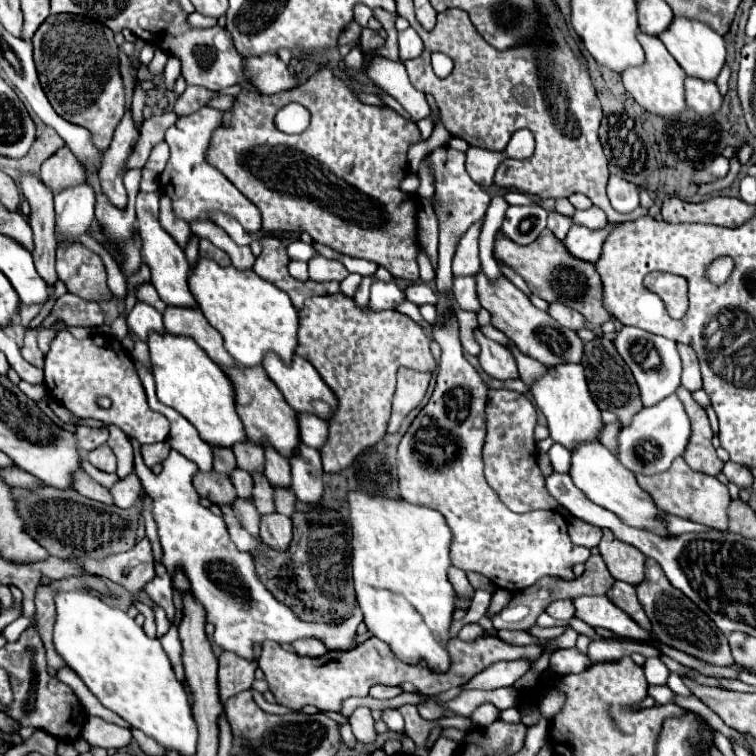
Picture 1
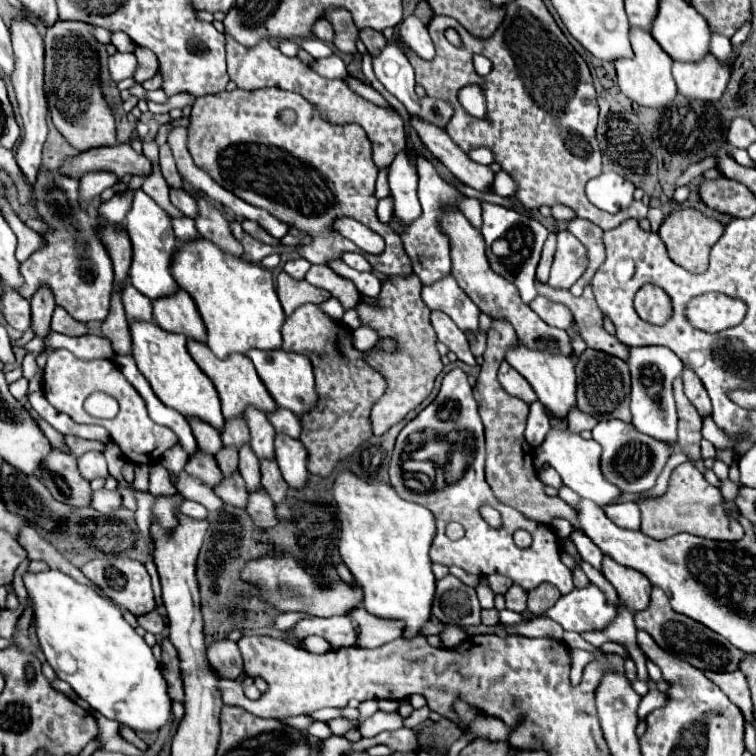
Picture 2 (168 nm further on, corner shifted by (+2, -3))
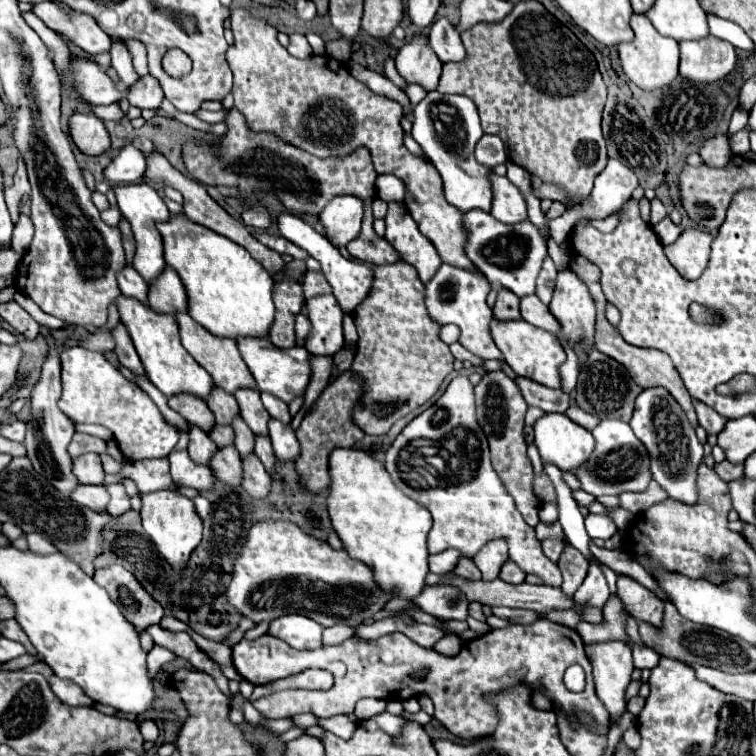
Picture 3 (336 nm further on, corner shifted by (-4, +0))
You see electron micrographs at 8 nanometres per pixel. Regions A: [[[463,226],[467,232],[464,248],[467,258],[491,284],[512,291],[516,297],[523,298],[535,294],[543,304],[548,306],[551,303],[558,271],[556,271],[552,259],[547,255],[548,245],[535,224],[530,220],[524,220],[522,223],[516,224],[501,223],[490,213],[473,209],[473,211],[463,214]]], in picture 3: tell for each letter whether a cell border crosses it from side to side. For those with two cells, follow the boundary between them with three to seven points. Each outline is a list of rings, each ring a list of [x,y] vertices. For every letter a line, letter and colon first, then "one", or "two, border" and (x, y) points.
A: two, border (547, 255), (536, 276), (534, 293)

